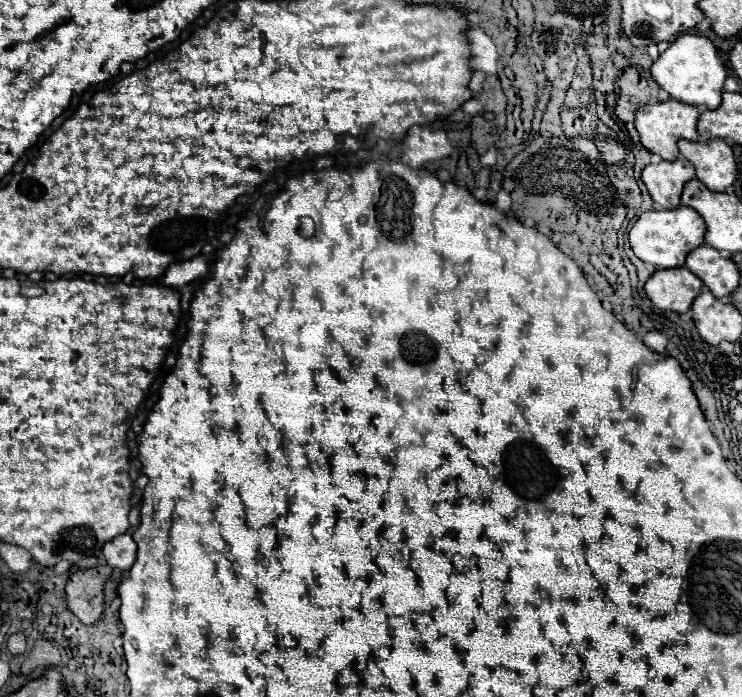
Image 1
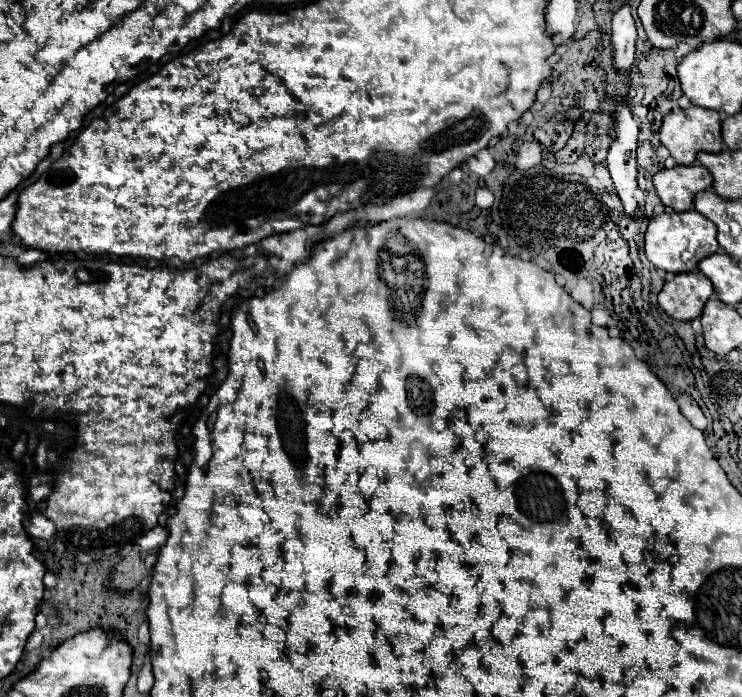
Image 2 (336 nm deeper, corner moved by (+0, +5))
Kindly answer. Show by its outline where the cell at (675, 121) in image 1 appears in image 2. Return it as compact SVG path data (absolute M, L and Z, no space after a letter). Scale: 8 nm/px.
M690 106L686 110L670 112L660 126L660 142L670 150L670 156L678 164L692 164L696 160L696 152L720 152L722 136L720 136L720 114L716 110L706 110L700 106Z

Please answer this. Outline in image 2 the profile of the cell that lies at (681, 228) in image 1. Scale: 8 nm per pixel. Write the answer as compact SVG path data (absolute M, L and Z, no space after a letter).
M686 210L676 214L674 218L668 214L652 216L646 228L644 236L644 252L646 258L660 270L680 274L680 272L690 272L698 266L698 262L718 250L716 242L716 226L710 222L706 216L702 216L696 210Z

